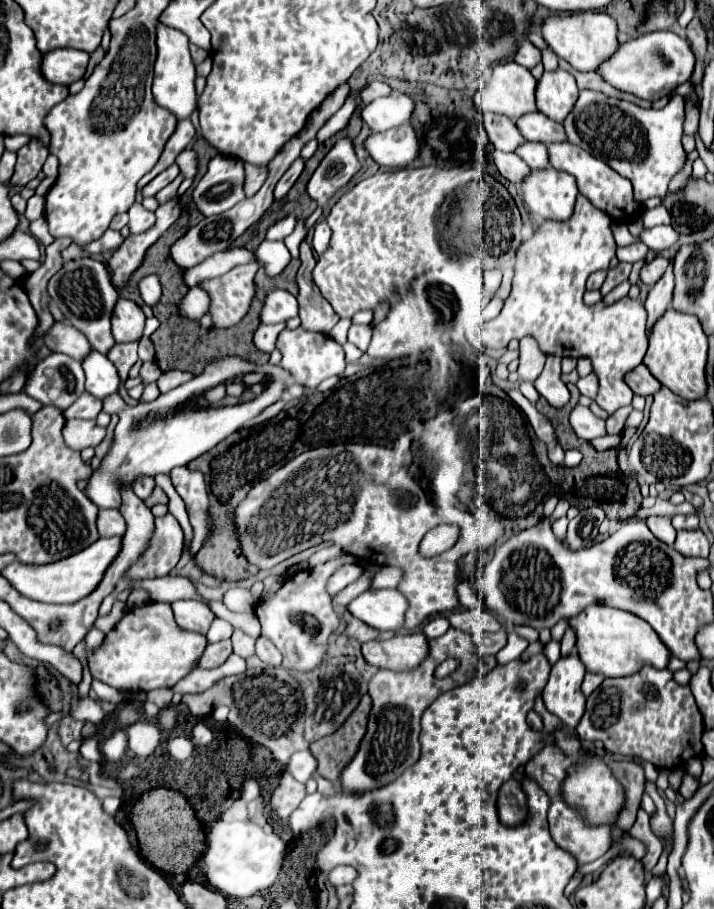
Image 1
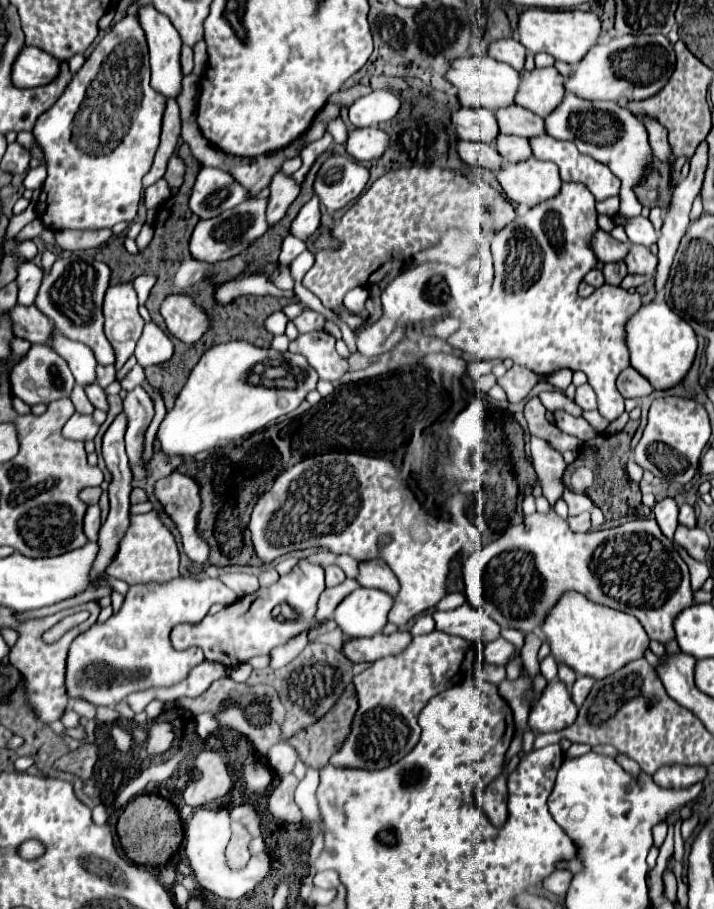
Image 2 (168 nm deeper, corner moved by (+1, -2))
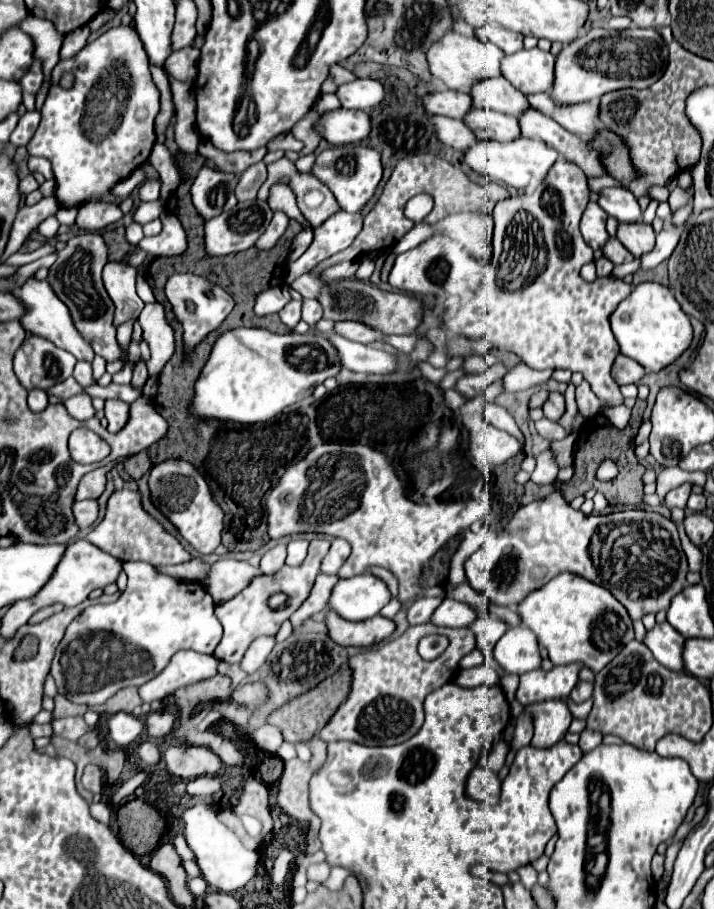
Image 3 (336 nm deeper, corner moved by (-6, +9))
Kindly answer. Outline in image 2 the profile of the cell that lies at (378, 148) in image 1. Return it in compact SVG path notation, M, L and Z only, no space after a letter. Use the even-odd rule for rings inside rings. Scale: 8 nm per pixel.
M355 127L347 133L345 151L357 161L371 161L385 153L389 137L377 127Z

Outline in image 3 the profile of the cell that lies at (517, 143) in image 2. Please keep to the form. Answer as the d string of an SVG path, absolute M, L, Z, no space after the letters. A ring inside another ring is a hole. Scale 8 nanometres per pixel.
M474 108L464 120L480 140L512 142L520 138L520 122L514 116L506 116L492 110Z

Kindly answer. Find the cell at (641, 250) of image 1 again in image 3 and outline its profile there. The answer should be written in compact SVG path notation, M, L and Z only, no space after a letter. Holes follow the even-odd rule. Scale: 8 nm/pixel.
M590 202L582 216L582 236L594 250L602 250L610 238L606 232L606 218L608 214L596 202Z

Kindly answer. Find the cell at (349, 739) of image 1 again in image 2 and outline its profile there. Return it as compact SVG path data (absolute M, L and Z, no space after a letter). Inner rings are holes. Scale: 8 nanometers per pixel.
M351 685L347 691L343 691L343 699L339 699L339 703L335 703L335 707L331 707L331 711L319 719L319 723L299 731L299 735L289 737L287 743L297 751L307 767L321 769L347 739L355 711L357 695L355 687Z

